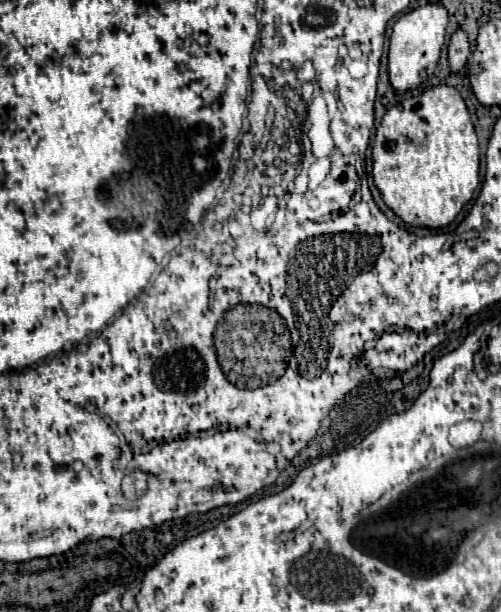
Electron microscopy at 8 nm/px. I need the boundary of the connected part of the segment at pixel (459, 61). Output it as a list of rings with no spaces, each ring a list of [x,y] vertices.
[[[457,29],[451,35],[451,41],[449,41],[449,63],[451,63],[451,69],[459,71],[467,63],[469,53],[471,53],[471,49],[469,49],[467,33],[463,29]]]

